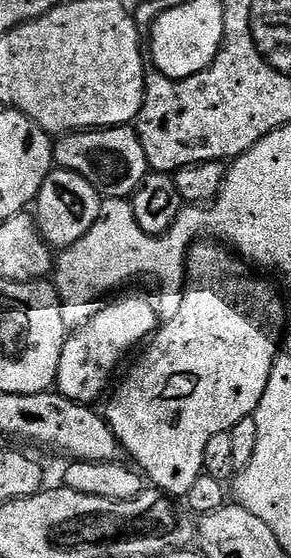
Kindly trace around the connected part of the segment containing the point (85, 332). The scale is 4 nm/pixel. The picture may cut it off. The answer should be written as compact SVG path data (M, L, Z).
M126 294L123 298L113 298L106 300L111 302L103 301L98 304L103 306L95 305L95 310L75 330L73 327L67 333L62 345L56 390L74 402L97 403L97 398L102 393L107 393L111 385L110 377L113 376L114 369L125 360L126 353L133 346L141 347L160 324L160 317L158 318L157 312L154 311L153 304L144 295Z

